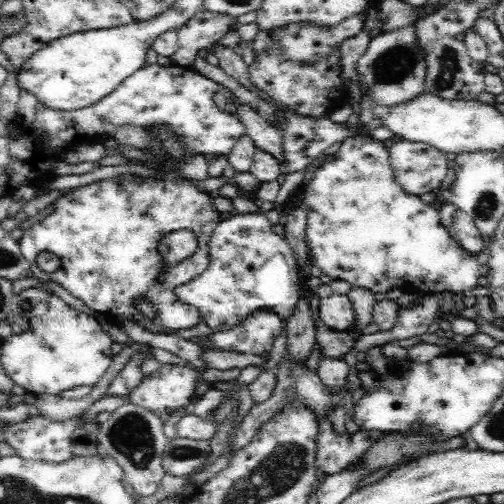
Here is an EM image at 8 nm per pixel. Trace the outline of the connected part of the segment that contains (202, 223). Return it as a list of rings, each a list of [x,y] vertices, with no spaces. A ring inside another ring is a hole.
[[[164,126],[146,127],[145,131],[150,138],[157,140],[159,149],[152,147],[140,148],[129,143],[118,143],[114,154],[118,154],[120,158],[128,160],[136,166],[145,166],[147,168],[160,172],[159,177],[139,176],[137,181],[128,181],[122,185],[118,181],[118,177],[105,178],[104,180],[93,180],[88,184],[76,186],[61,193],[52,201],[52,211],[43,219],[23,232],[19,241],[22,255],[31,265],[38,280],[54,280],[61,286],[64,286],[72,294],[72,297],[80,300],[82,305],[94,311],[94,313],[104,315],[110,321],[120,322],[123,319],[132,319],[139,328],[144,329],[152,334],[177,335],[181,330],[188,330],[198,326],[203,322],[201,315],[195,308],[178,302],[174,295],[174,288],[182,284],[191,282],[194,278],[200,277],[210,265],[209,243],[212,234],[224,217],[222,213],[214,207],[210,191],[206,191],[200,185],[199,180],[180,177],[180,173],[176,171],[178,162],[186,162],[192,160],[196,156],[196,151],[188,143],[184,143],[172,129],[166,129]],[[177,230],[191,230],[197,241],[197,250],[195,254],[179,263],[167,272],[163,282],[156,283],[158,272],[162,268],[162,260],[158,254],[156,246],[158,240],[168,234],[168,232],[176,232]],[[48,252],[53,254],[60,261],[60,266],[54,272],[46,272],[37,264],[37,258],[40,254]],[[138,296],[147,296],[159,311],[157,322],[142,317],[136,309],[134,309],[133,300]]]

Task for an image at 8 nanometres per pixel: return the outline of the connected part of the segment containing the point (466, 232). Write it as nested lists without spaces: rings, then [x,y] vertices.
[[[439,203],[438,209],[442,226],[448,229],[452,238],[468,250],[471,254],[480,254],[483,247],[483,238],[472,218],[454,204]]]

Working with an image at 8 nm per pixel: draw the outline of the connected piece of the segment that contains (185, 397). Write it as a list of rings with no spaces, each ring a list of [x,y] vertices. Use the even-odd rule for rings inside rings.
[[[162,364],[164,368],[158,375],[150,375],[130,395],[130,403],[144,405],[165,420],[165,414],[182,405],[193,402],[197,390],[198,371],[186,367],[172,367]]]

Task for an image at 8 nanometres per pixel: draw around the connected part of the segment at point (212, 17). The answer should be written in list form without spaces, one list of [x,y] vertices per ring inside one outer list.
[[[198,10],[184,26],[178,29],[178,48],[174,54],[170,54],[172,66],[190,67],[201,51],[212,48],[217,44],[221,36],[228,31],[228,25],[236,18],[230,18],[223,14],[212,14],[206,10]]]

